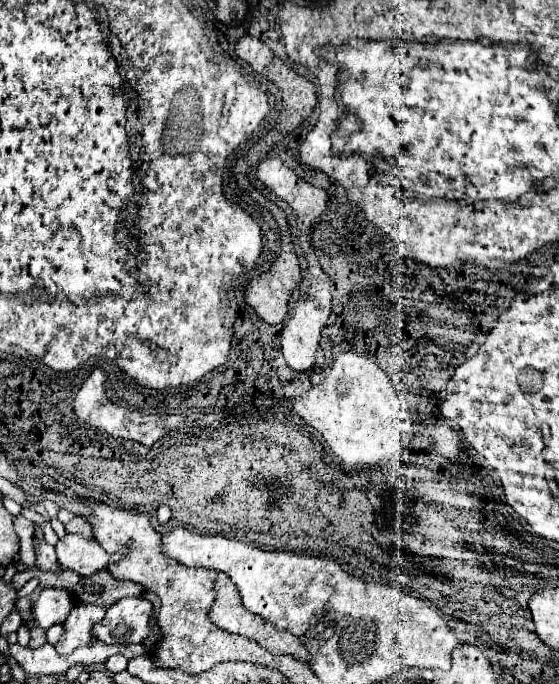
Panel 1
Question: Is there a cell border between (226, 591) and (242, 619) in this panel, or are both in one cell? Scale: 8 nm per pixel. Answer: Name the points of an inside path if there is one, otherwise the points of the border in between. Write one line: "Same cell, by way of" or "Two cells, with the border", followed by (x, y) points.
Same cell, by way of (226, 608)

